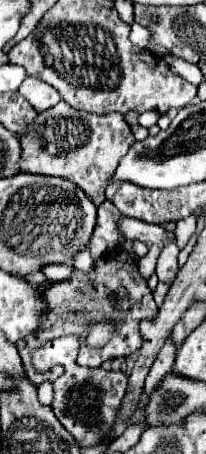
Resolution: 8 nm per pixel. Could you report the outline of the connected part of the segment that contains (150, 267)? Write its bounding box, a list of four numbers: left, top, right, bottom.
[138,244,161,280]

